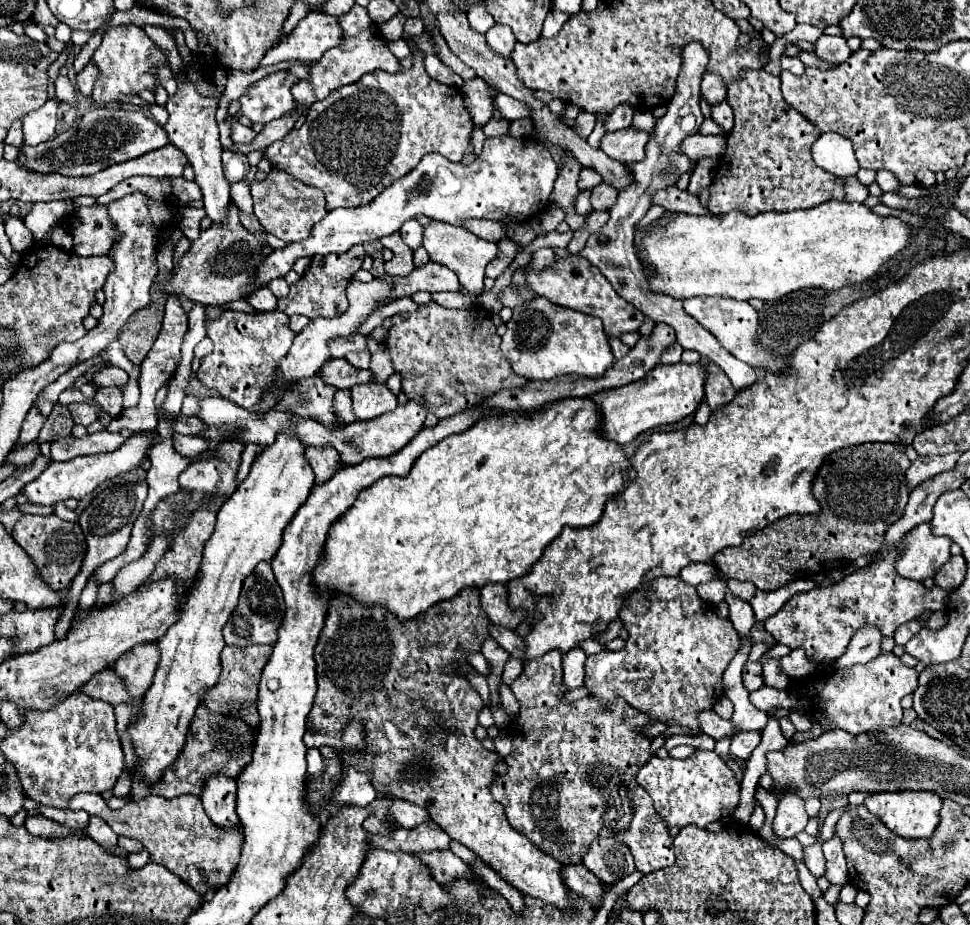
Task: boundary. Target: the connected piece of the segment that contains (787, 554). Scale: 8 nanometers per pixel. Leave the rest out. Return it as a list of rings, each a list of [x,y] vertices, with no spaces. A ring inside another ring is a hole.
[[[864,443],[848,449],[840,449],[826,457],[814,479],[814,497],[822,505],[820,515],[786,515],[772,525],[752,533],[740,547],[724,547],[716,553],[716,569],[730,579],[750,581],[762,591],[774,591],[778,585],[786,585],[792,579],[810,579],[816,573],[830,573],[834,569],[846,569],[850,561],[876,553],[884,543],[884,533],[892,523],[900,519],[908,503],[906,469],[910,459],[894,443]]]

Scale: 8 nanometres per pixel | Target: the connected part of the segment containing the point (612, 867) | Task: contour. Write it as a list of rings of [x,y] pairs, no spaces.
[[[596,839],[584,855],[582,865],[606,885],[612,885],[636,871],[630,849],[624,843],[610,839]]]

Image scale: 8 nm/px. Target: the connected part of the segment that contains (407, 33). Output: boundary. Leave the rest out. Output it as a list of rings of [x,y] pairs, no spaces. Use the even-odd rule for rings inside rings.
[[[408,18],[404,25],[403,37],[409,39],[412,36],[424,33],[424,31],[424,24],[420,18]]]

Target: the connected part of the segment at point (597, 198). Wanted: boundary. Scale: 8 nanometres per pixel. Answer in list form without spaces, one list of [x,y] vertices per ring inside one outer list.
[[[600,183],[592,189],[592,197],[590,197],[590,203],[592,203],[592,211],[610,211],[612,205],[616,203],[616,197],[618,197],[618,191],[614,187],[610,187],[608,183]]]

